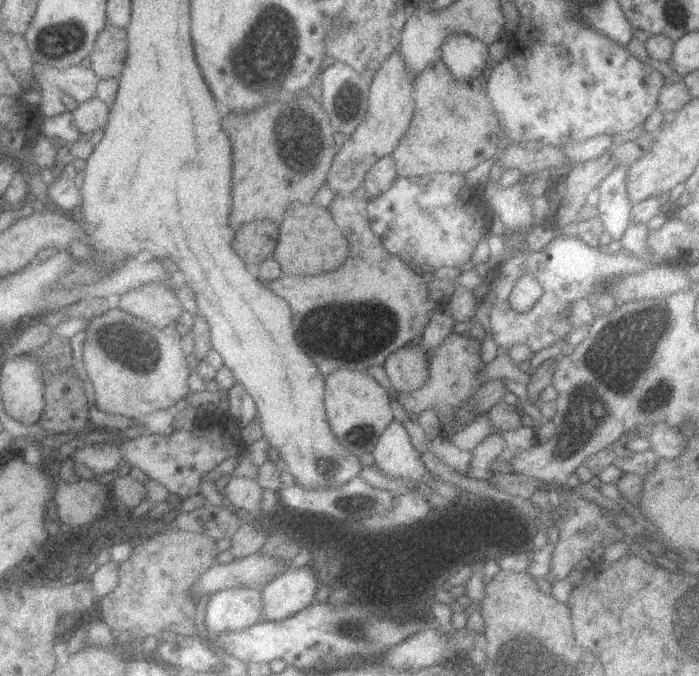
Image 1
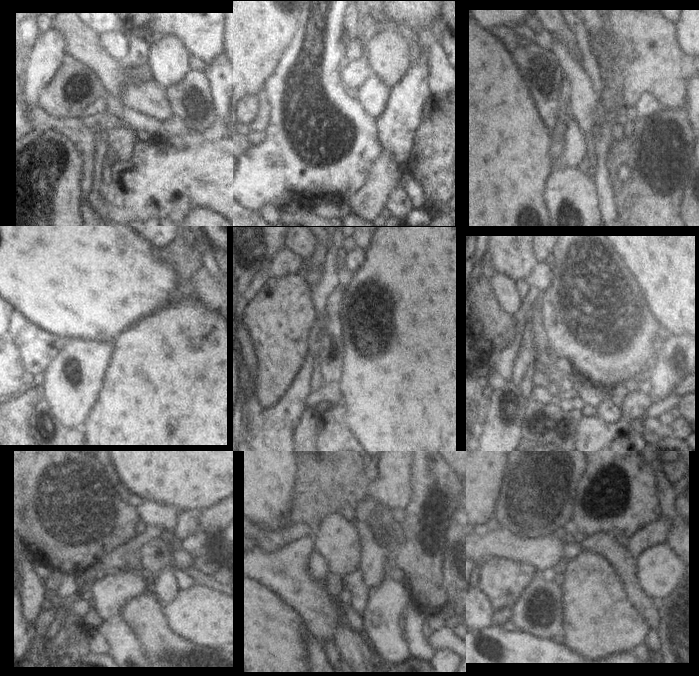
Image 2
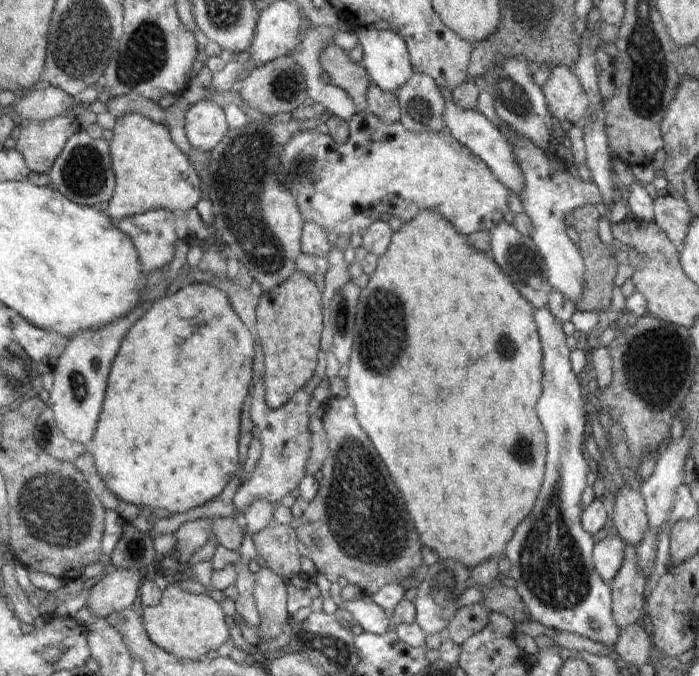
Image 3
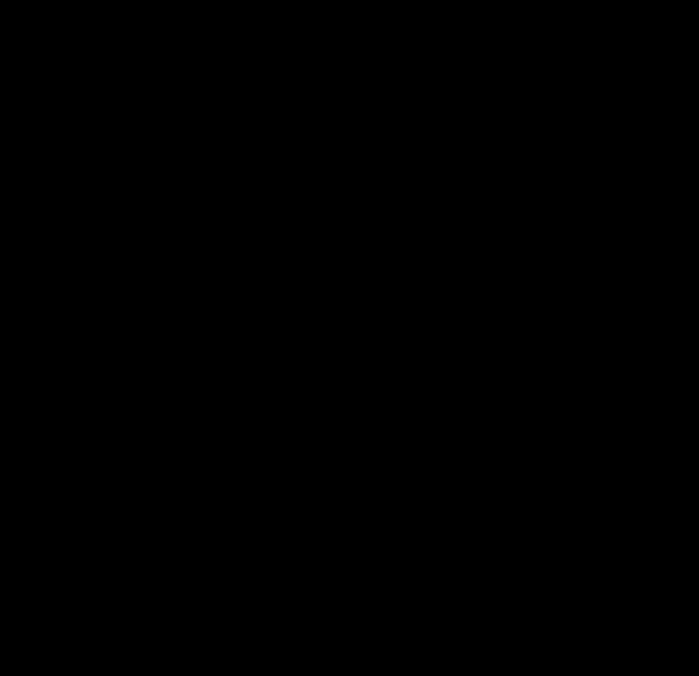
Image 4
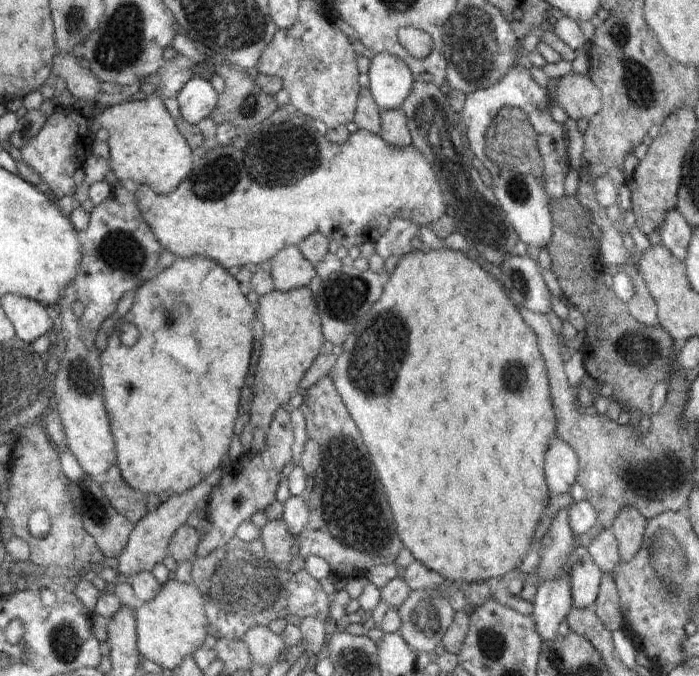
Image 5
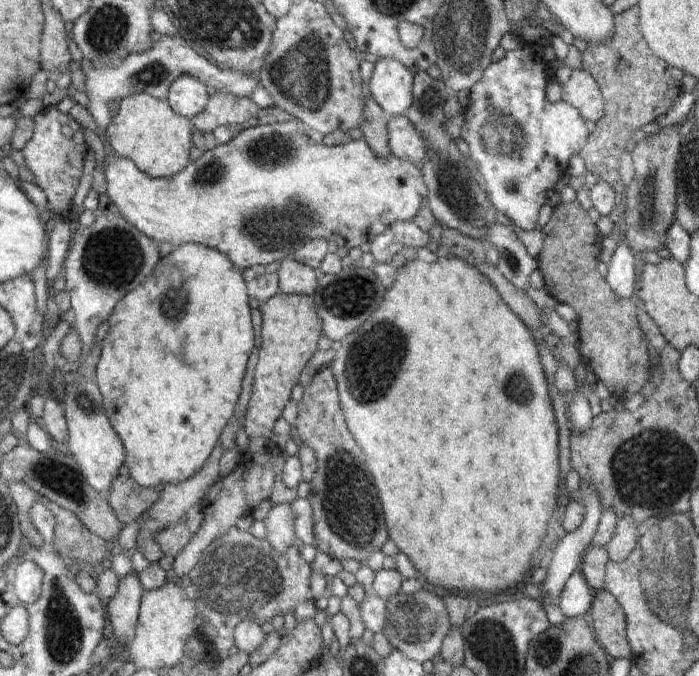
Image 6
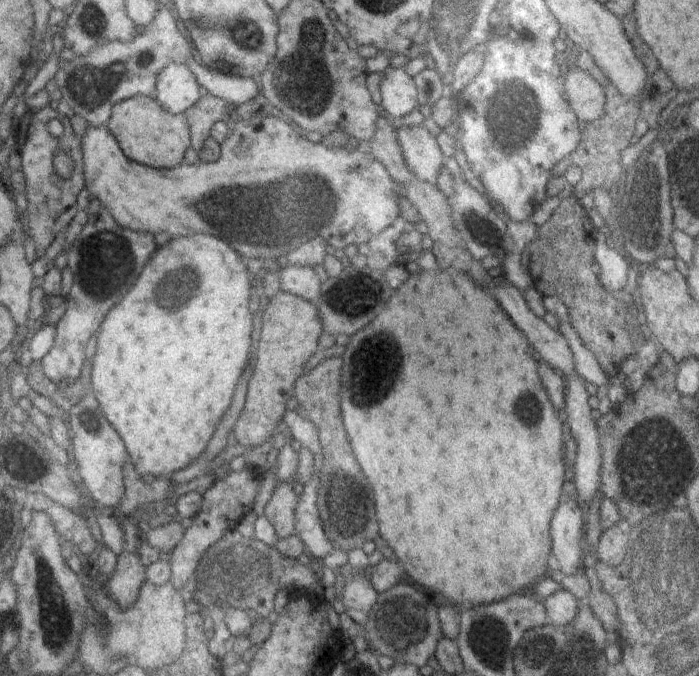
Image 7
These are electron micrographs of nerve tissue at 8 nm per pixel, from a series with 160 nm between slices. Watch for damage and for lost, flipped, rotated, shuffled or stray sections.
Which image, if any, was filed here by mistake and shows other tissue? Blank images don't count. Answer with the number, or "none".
1

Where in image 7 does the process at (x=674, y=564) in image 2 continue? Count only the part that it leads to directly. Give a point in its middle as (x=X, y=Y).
(x=177, y=90)

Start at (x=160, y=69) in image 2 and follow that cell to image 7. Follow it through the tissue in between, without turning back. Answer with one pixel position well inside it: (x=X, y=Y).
(x=397, y=90)

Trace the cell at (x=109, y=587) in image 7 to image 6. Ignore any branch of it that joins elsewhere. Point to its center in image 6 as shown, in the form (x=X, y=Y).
(x=122, y=610)

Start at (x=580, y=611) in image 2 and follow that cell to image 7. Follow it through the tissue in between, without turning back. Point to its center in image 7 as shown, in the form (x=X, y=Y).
(x=147, y=134)

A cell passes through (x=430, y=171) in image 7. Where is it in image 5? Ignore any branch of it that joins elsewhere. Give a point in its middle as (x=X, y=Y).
(x=395, y=131)

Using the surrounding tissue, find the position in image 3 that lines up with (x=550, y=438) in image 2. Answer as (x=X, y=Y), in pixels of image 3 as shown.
(x=321, y=653)

